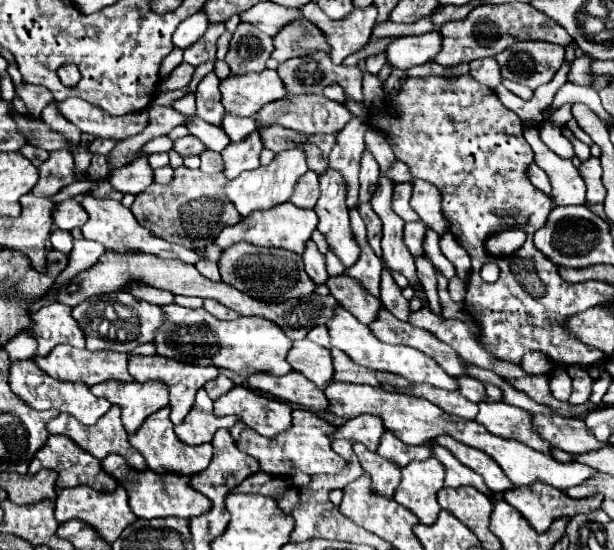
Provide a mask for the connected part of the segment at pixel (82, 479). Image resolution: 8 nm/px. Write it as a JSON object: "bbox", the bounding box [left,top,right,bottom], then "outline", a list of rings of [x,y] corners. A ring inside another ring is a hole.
{"bbox":[29,436,117,492],"outline":[[[49,436],[47,444],[35,454],[35,460],[31,460],[29,464],[29,474],[37,474],[41,468],[49,468],[57,472],[57,486],[59,488],[73,488],[73,486],[91,486],[97,492],[113,492],[117,488],[117,480],[113,476],[109,476],[107,472],[103,472],[101,464],[97,458],[93,458],[91,454],[83,452],[73,440],[69,440],[67,436]]]}

